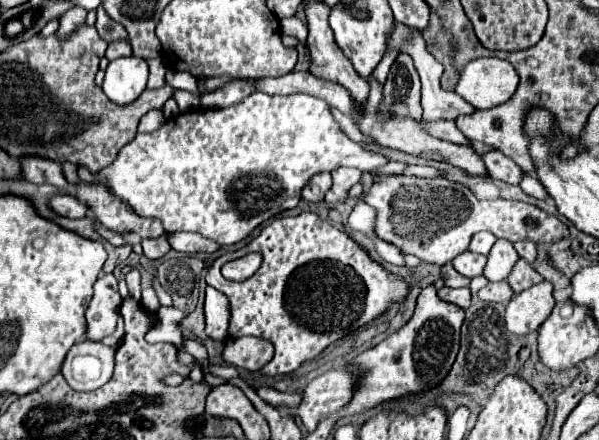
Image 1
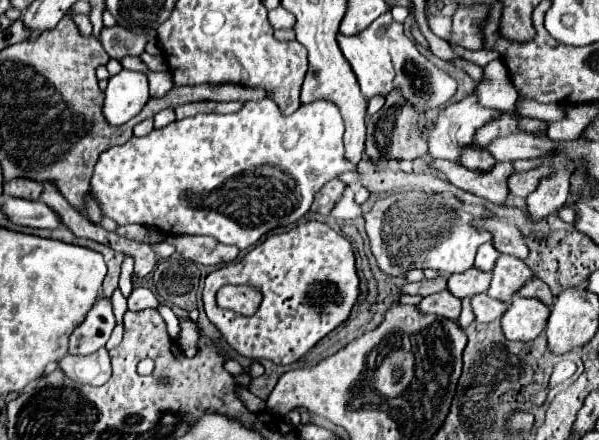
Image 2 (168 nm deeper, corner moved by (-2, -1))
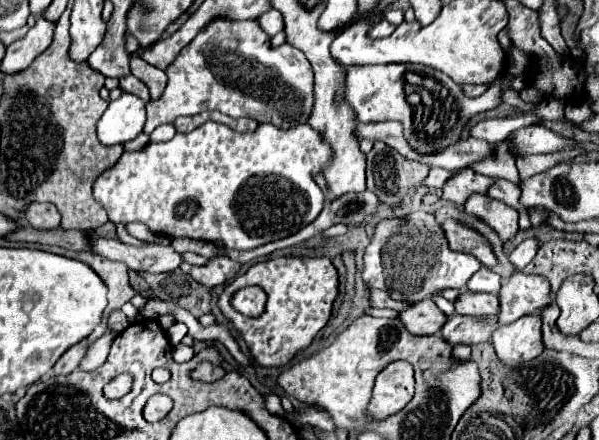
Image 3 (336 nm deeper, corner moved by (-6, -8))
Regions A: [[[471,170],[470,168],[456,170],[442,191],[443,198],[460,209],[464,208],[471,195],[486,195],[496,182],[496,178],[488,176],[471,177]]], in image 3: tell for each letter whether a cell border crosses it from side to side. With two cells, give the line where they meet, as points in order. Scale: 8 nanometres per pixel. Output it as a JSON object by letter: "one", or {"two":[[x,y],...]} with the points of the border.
{"A":"one"}

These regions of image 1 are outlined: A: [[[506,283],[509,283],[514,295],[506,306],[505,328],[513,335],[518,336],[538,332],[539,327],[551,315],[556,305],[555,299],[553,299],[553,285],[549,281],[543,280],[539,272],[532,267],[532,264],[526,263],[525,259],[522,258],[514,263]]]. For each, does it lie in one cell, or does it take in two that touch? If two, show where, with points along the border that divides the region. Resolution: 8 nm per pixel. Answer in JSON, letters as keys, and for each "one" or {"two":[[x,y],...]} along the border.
{"A":{"two":[[543,280],[528,287],[514,295]]}}

